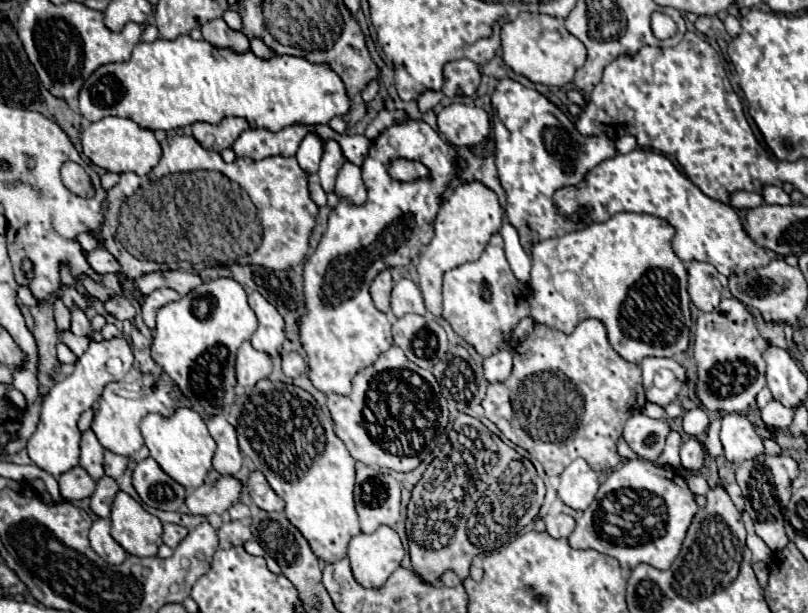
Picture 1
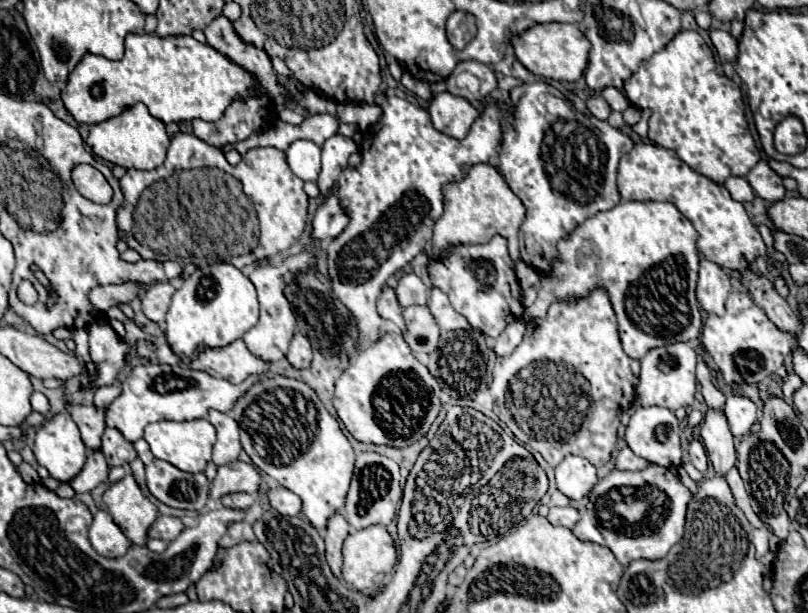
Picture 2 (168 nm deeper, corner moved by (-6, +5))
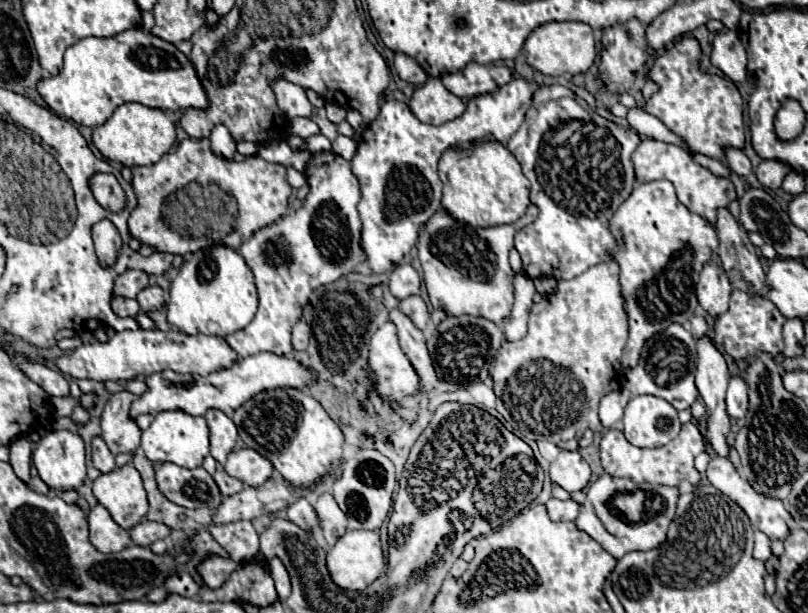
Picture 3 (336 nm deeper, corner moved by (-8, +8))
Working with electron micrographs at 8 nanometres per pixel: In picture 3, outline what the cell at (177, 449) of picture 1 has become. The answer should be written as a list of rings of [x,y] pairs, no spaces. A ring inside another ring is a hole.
[[[181,410],[159,412],[141,436],[141,448],[151,462],[173,462],[183,468],[197,468],[209,454],[209,426],[205,418],[189,416]]]

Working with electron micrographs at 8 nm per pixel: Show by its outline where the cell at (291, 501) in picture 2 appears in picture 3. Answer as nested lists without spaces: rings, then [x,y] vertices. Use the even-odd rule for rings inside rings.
[[[299,498],[291,506],[287,506],[285,514],[293,524],[297,524],[297,526],[301,526],[305,530],[313,530],[317,526],[317,518],[315,518],[313,506],[309,504],[307,498]]]

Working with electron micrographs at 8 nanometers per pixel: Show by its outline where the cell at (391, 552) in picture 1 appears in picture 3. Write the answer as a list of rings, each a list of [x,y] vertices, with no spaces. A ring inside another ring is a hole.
[[[349,530],[337,540],[333,550],[327,554],[327,568],[337,586],[345,590],[365,590],[385,572],[385,554],[381,548],[381,538],[371,530]]]

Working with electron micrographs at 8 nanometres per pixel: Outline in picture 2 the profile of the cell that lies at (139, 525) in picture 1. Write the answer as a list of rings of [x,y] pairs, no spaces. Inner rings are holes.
[[[131,473],[109,485],[109,489],[103,493],[103,503],[131,543],[147,543],[147,531],[157,519],[157,507],[143,495]]]

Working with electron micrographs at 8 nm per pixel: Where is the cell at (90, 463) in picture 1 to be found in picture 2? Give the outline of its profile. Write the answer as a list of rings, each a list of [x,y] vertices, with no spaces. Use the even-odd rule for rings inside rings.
[[[67,403],[67,413],[73,417],[73,421],[77,423],[83,443],[89,449],[99,449],[101,447],[101,435],[105,429],[105,413],[107,407],[95,407],[95,405],[73,405]]]

